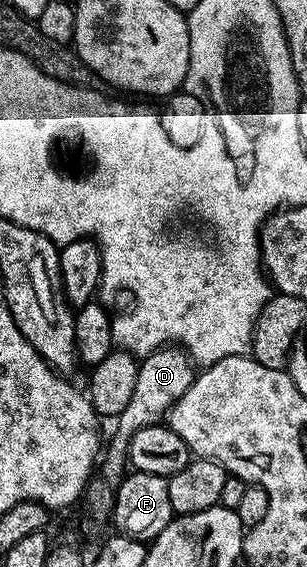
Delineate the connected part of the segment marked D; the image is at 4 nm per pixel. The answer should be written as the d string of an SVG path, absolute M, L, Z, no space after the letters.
M179 346L158 348L157 351L151 352L139 360L133 398L129 398L129 406L125 406L125 410L121 410L121 414L117 418L119 433L112 438L108 448L106 445L105 455L101 460L101 468L103 464L103 472L112 482L118 481L128 471L131 436L137 434L137 430L141 430L145 426L160 423L181 398L181 394L185 394L185 390L189 390L189 386L194 382L196 375L196 365L186 351Z

